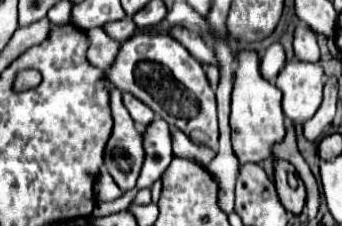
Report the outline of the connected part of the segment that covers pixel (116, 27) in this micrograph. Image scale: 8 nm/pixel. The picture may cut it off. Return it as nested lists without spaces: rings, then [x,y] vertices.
[[[129,17],[121,19],[121,21],[113,21],[109,25],[103,27],[113,39],[117,41],[129,41],[129,37],[133,37],[133,33],[139,33],[141,29],[137,25],[133,25],[133,21]]]

